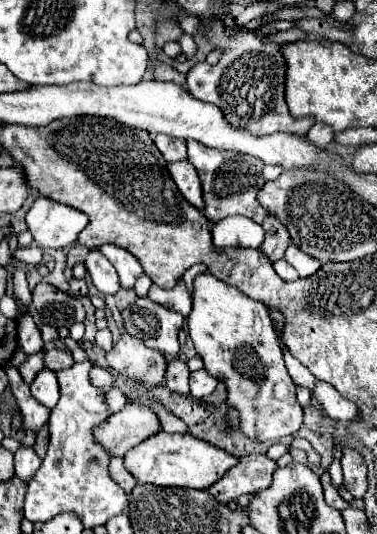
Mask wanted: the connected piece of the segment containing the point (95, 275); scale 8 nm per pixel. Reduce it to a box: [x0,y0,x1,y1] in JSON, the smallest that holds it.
[85,248,119,294]

